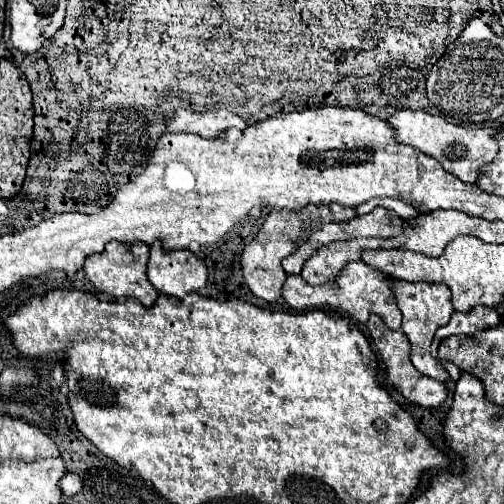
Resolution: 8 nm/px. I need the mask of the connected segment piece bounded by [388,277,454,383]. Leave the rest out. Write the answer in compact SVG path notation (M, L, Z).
M388 277L388 281L392 285L392 293L396 297L396 305L402 311L402 331L408 337L408 341L412 343L412 351L410 351L412 365L422 375L446 383L448 381L448 371L440 365L438 359L434 359L430 355L430 343L432 343L432 337L434 337L436 329L446 325L450 315L454 313L448 287L444 287L442 283L424 283L424 281L422 283L410 283L410 281L396 279L396 277Z

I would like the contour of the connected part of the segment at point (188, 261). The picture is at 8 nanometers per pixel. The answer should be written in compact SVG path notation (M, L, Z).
M158 241L150 245L148 279L160 293L186 297L206 285L208 271L190 249L166 251Z

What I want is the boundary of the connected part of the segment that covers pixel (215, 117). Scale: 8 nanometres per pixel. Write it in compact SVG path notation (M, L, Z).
M176 109L176 113L166 123L166 131L168 133L188 131L188 133L198 133L204 139L216 139L230 127L244 131L250 125L254 123L244 121L240 115L234 115L228 109L216 109L216 111L204 111L204 113L192 111L192 109Z

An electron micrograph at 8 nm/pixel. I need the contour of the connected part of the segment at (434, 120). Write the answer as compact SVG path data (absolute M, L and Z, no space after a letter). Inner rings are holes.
M402 109L394 113L388 123L396 129L396 141L404 145L412 145L418 151L438 159L438 163L456 175L464 183L474 183L480 167L490 163L496 157L496 129L494 127L474 127L474 125L452 125L438 115L426 111Z

